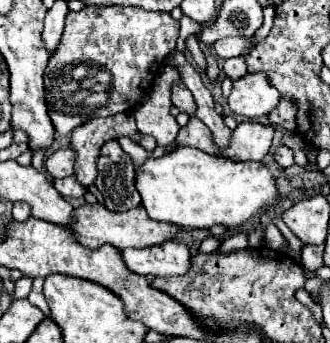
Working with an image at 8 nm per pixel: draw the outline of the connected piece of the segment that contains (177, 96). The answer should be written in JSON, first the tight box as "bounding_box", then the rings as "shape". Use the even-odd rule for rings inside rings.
{"bounding_box":[171,79,197,117],"shape":[[[179,79],[179,81],[175,81],[175,83],[171,85],[171,101],[173,101],[173,105],[175,105],[175,107],[179,107],[179,111],[189,113],[191,117],[195,115],[197,105],[195,105],[195,101],[193,101],[191,91],[185,87],[185,83],[183,83],[181,79]]]}

